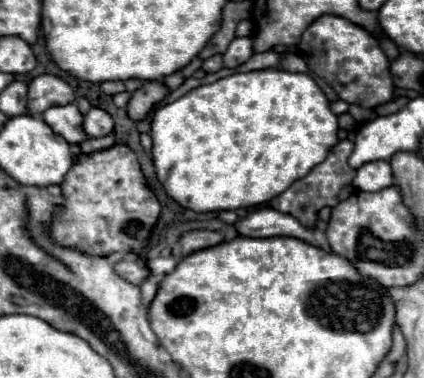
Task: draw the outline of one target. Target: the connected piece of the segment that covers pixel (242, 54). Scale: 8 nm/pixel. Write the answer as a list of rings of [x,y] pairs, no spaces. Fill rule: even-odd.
[[[236,37],[228,51],[224,53],[224,67],[228,69],[236,69],[238,65],[246,63],[252,57],[254,49],[252,49],[252,39],[250,37]]]

